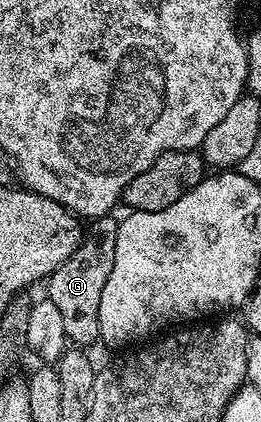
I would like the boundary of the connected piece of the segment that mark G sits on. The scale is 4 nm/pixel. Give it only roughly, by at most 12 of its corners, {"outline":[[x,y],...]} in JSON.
{"outline":[[97,217],[47,278],[67,340],[97,344],[118,221]]}

